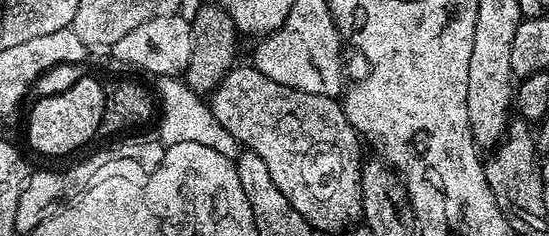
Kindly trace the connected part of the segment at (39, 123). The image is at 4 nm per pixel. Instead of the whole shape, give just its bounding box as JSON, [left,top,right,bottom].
[29,73,107,157]

